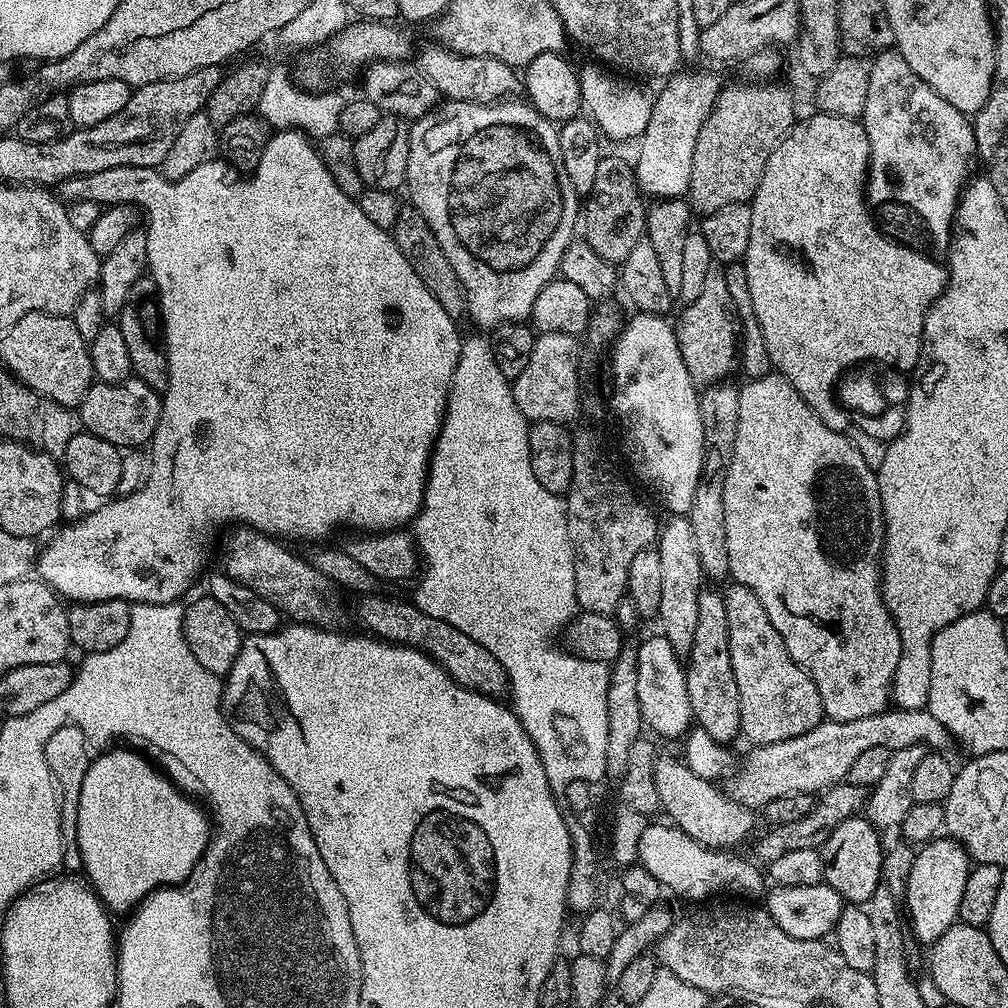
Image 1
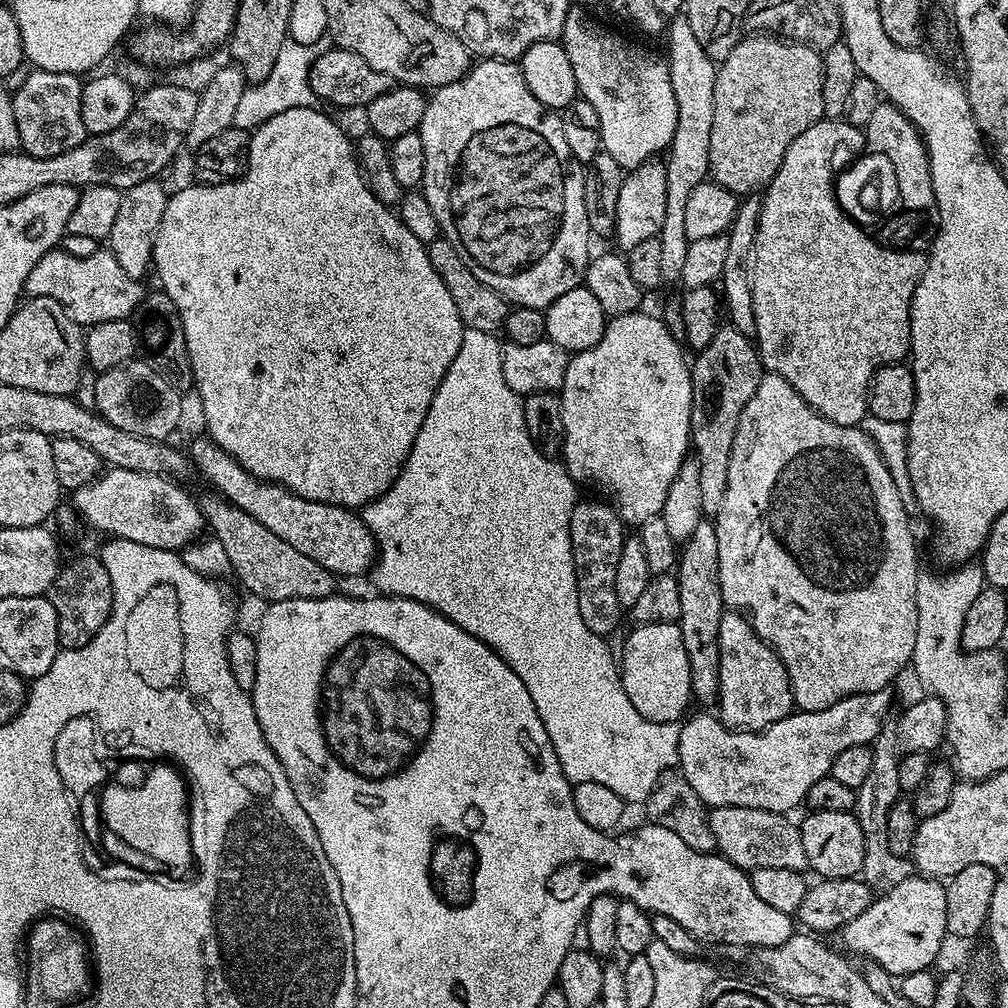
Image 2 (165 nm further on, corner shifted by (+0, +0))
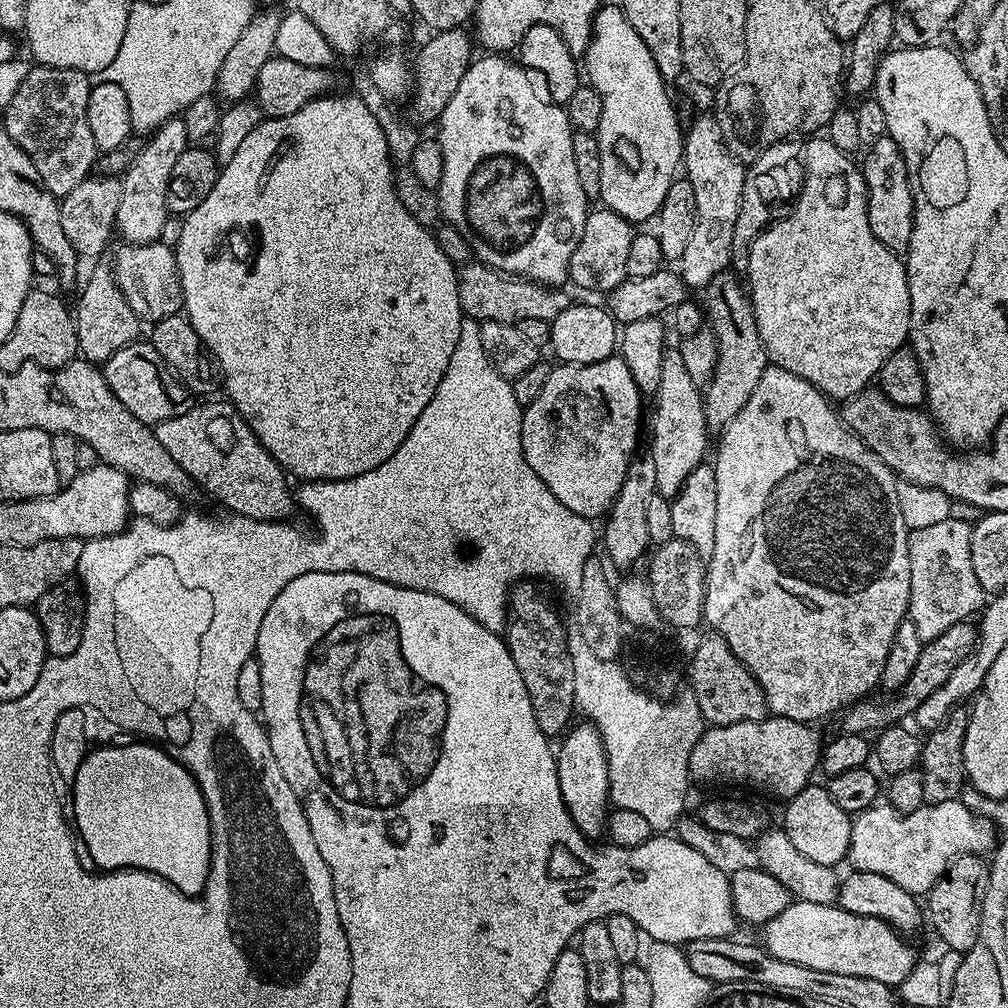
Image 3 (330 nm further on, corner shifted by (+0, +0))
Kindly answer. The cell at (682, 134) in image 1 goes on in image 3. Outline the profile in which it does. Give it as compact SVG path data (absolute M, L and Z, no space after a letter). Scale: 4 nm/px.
M593 207L586 218L578 250L574 250L574 258L570 258L568 280L580 288L589 288L592 292L602 292L602 294L611 292L628 276L626 257L630 251L633 235L633 221L614 214L614 210L609 208Z

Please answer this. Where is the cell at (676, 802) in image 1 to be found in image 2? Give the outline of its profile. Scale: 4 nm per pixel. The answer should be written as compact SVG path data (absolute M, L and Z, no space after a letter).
M726 806L709 811L708 821L714 834L719 855L725 856L734 866L747 870L778 868L804 872L808 868L806 850L802 847L799 827L788 821L783 812L754 810L746 806Z

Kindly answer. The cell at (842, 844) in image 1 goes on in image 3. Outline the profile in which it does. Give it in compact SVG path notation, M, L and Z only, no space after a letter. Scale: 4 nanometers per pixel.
M809 782L785 804L788 805L784 808L782 827L801 854L806 854L806 858L822 866L839 865L839 860L843 861L847 857L853 817L842 810L842 806L834 802L834 798L830 798L827 787L820 785L819 788L816 782Z

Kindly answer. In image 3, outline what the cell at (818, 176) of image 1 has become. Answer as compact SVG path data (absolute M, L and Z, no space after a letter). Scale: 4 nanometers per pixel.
M816 134L811 138L805 139L802 144L802 187L799 189L798 195L795 197L794 203L791 205L790 211L783 216L781 220L777 220L768 225L761 236L756 239L754 246L750 250L750 262L748 263L748 271L746 273L746 288L752 297L752 309L754 310L754 318L758 322L758 334L762 338L764 348L768 352L768 359L773 365L782 370L790 370L790 374L798 374L798 378L806 378L806 382L810 382L810 386L814 386L828 397L832 402L843 402L849 400L851 396L856 396L863 392L865 388L869 387L879 377L882 366L886 366L886 358L890 358L890 354L894 354L894 350L905 347L909 343L908 331L910 330L910 286L908 285L908 269L905 261L901 259L895 252L891 252L886 245L878 242L878 238L874 238L874 230L870 230L870 218L868 217L868 188L864 184L863 171L858 167L849 153L838 150L838 146L834 146L834 142L828 139L827 135Z

